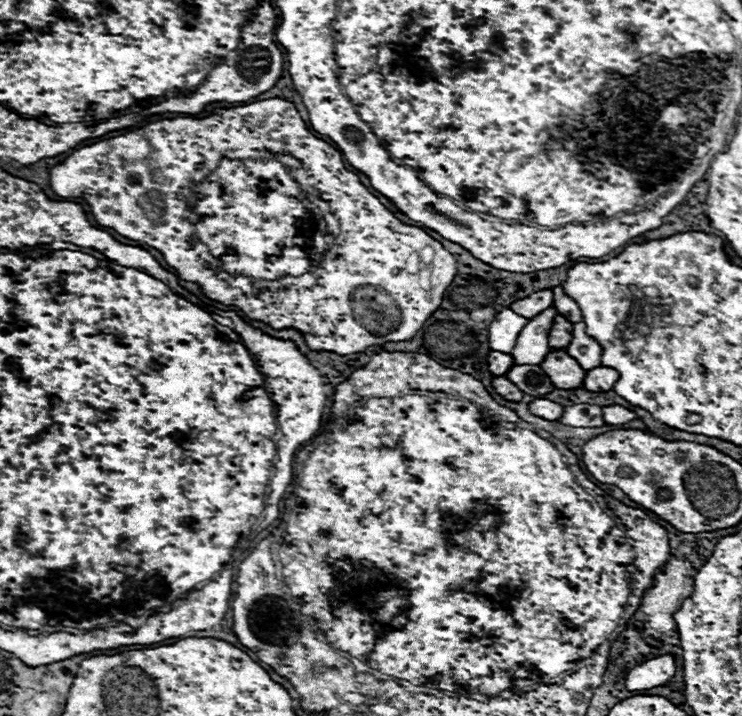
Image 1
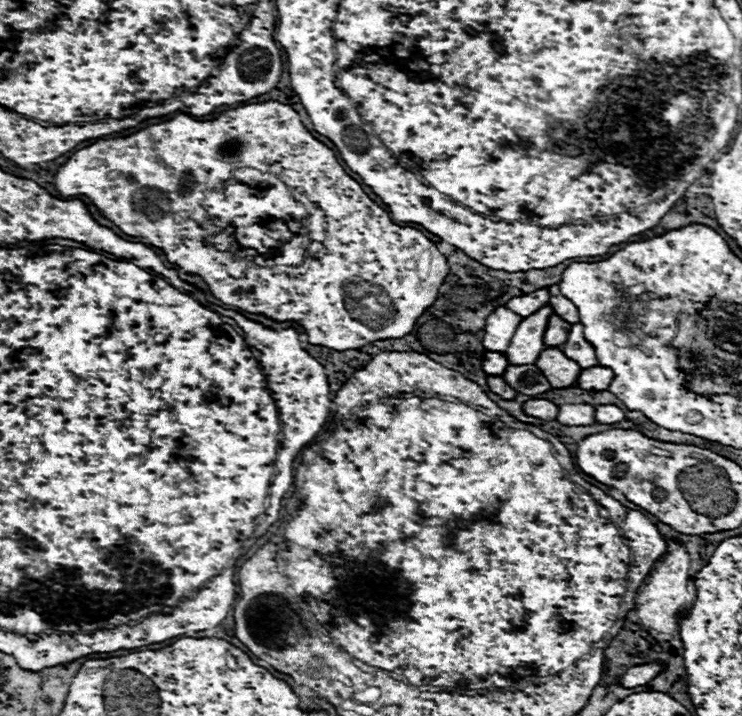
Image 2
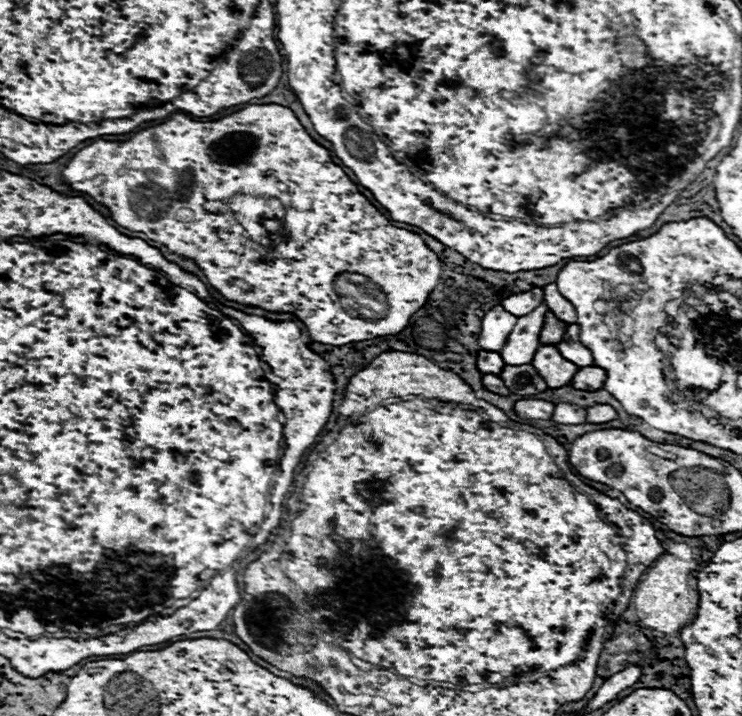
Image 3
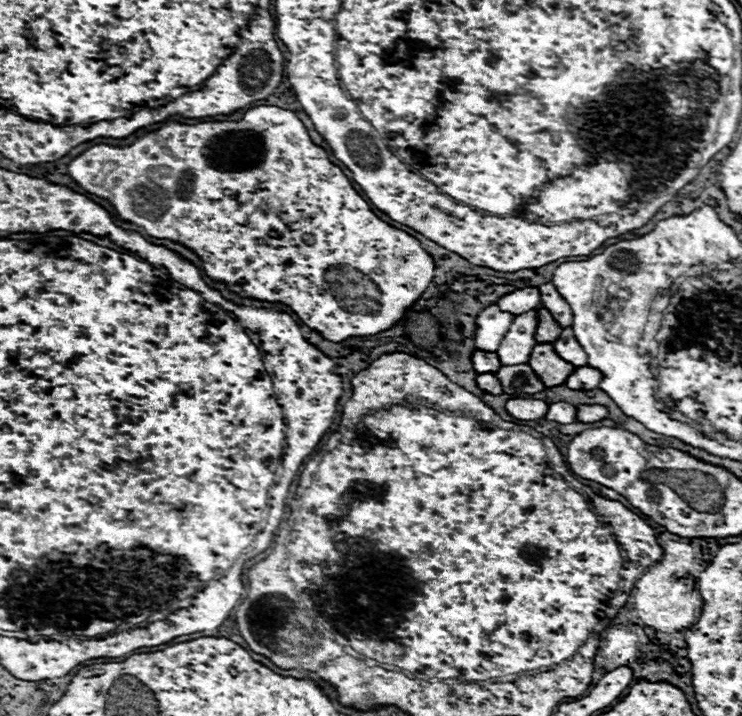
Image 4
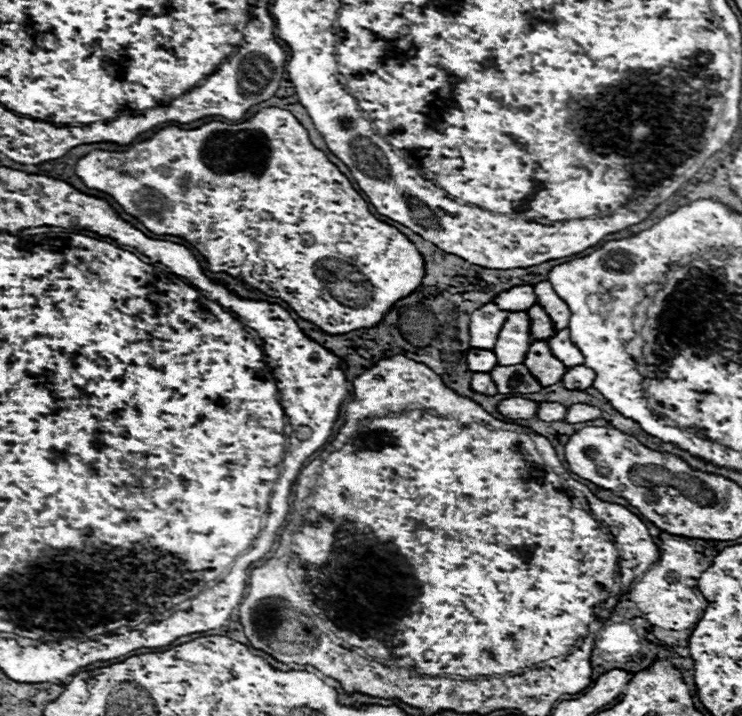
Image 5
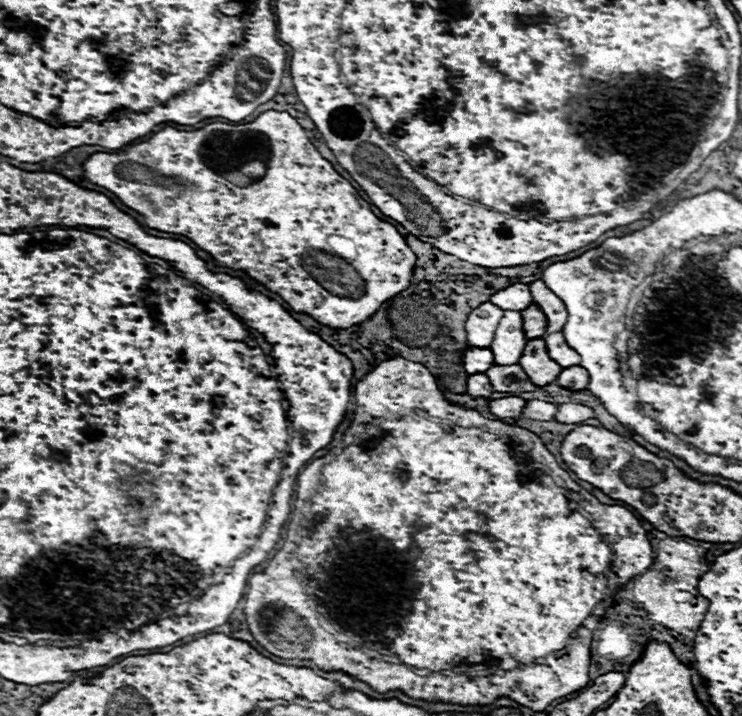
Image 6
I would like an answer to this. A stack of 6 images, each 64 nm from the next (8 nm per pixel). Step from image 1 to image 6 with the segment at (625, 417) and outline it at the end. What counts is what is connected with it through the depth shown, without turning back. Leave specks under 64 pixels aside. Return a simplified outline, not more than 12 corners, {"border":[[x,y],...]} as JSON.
{"border":[[560,404],[558,422],[578,424],[594,418],[594,410],[582,404]]}

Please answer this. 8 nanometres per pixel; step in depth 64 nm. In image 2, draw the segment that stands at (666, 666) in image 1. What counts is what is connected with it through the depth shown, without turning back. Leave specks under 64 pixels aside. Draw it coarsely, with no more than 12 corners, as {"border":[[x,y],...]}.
{"border":[[664,662],[630,668],[622,676],[624,688],[646,686],[662,670]]}

